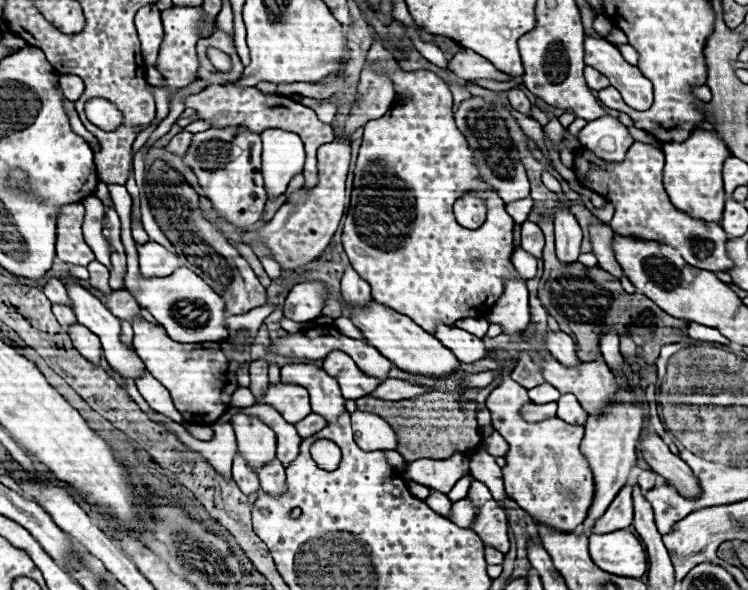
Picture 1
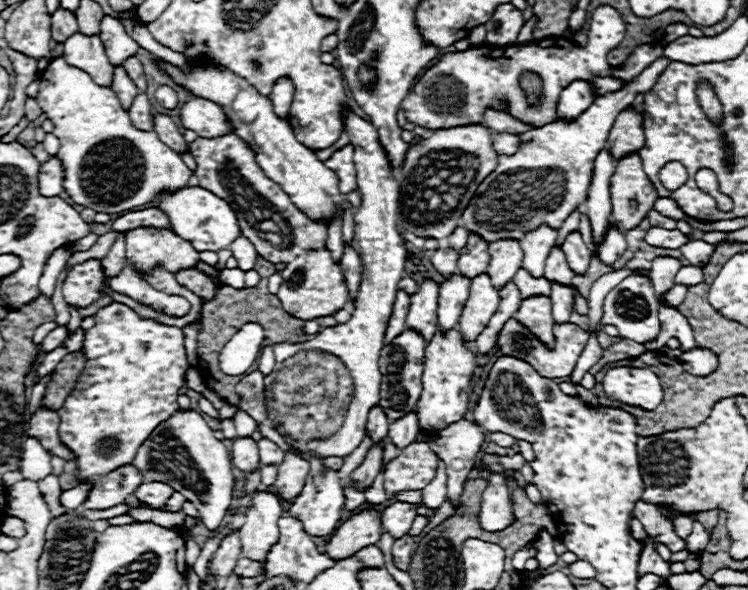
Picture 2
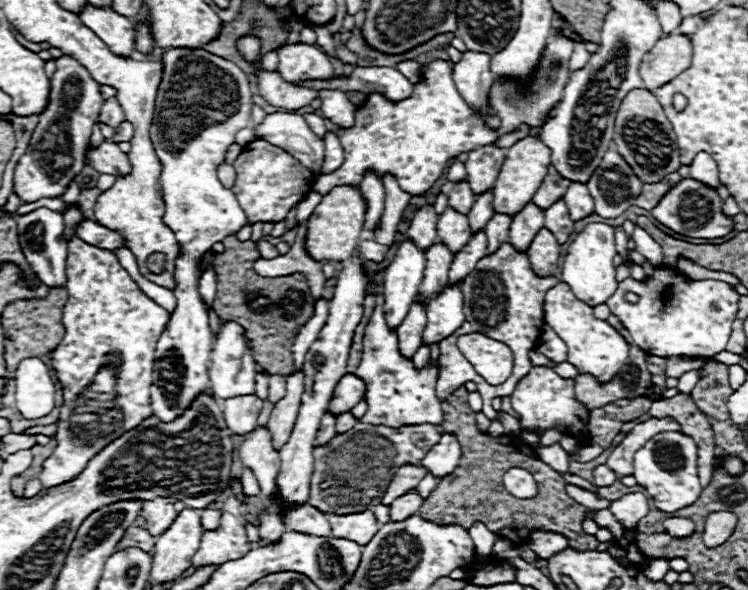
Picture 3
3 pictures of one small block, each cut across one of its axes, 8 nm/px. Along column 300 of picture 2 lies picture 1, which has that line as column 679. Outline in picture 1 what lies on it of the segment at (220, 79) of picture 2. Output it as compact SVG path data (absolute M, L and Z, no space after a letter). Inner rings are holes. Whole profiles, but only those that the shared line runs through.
M696 130L686 142L666 142L664 154L666 154L664 186L668 190L672 204L678 210L694 214L694 218L700 218L702 222L720 224L726 202L722 186L722 164L728 156L732 156L722 138L716 132Z

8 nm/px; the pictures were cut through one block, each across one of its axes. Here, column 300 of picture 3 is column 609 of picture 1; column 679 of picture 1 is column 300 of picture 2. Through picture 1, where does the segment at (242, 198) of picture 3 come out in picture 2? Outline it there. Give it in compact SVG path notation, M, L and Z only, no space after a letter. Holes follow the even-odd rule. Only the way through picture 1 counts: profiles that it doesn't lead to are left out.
M228 134L226 138L198 138L188 146L196 160L194 174L198 176L200 186L230 202L230 208L238 216L242 236L254 244L256 252L264 260L272 264L288 264L304 248L326 246L328 226L324 220L310 220L302 210L298 210L290 196L262 172L256 164L254 150L242 138L236 134Z

